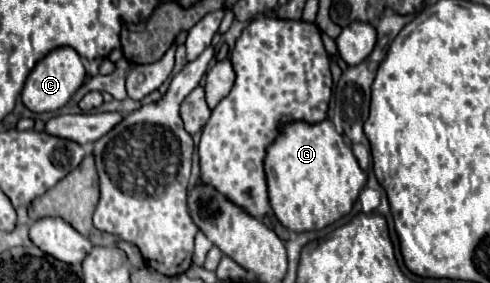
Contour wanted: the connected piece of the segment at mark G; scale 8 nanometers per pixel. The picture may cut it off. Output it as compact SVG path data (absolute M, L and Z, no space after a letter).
M330 120L320 124L294 122L282 126L282 134L266 152L264 168L272 210L280 224L296 234L322 230L348 216L366 184L364 170L358 166L350 146L334 130Z

